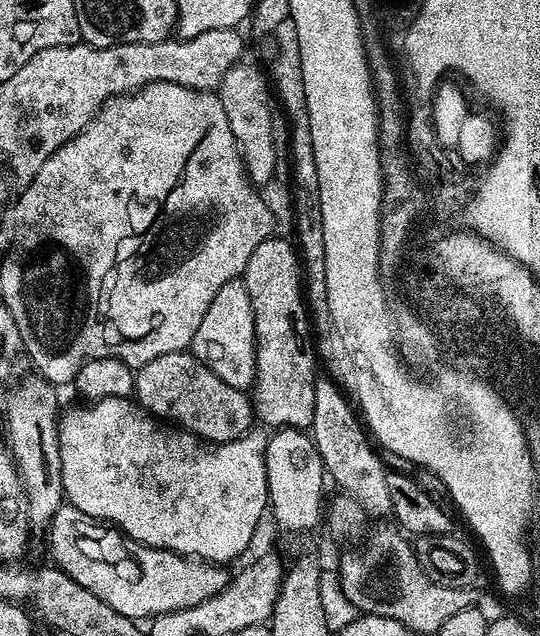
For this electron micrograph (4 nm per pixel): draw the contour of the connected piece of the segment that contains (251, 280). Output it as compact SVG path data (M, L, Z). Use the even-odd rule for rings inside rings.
M270 238L259 242L259 246L255 246L255 254L251 254L251 258L247 262L243 279L247 286L247 292L251 298L253 306L253 317L255 318L255 334L257 335L257 376L253 379L253 387L251 389L251 399L253 402L253 410L258 421L261 420L265 424L270 424L270 429L280 430L282 428L299 428L308 429L313 422L314 406L315 406L315 388L319 379L319 364L315 359L315 340L311 335L311 312L307 307L306 297L303 295L303 268L299 263L299 252L292 243L289 244L285 240L277 240L278 238Z

